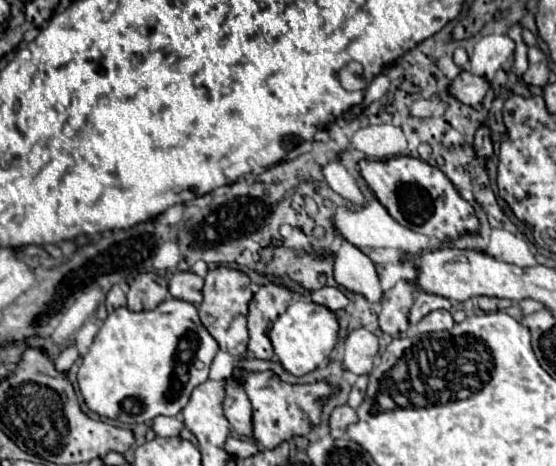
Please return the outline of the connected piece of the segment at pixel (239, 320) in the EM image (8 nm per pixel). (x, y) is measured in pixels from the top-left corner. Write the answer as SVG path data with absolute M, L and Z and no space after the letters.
M217 267L211 269L205 277L203 287L203 303L199 307L199 317L205 325L205 329L213 335L213 339L219 343L221 351L227 351L229 355L243 357L247 349L247 305L253 297L251 281L245 273L233 271L229 267Z

